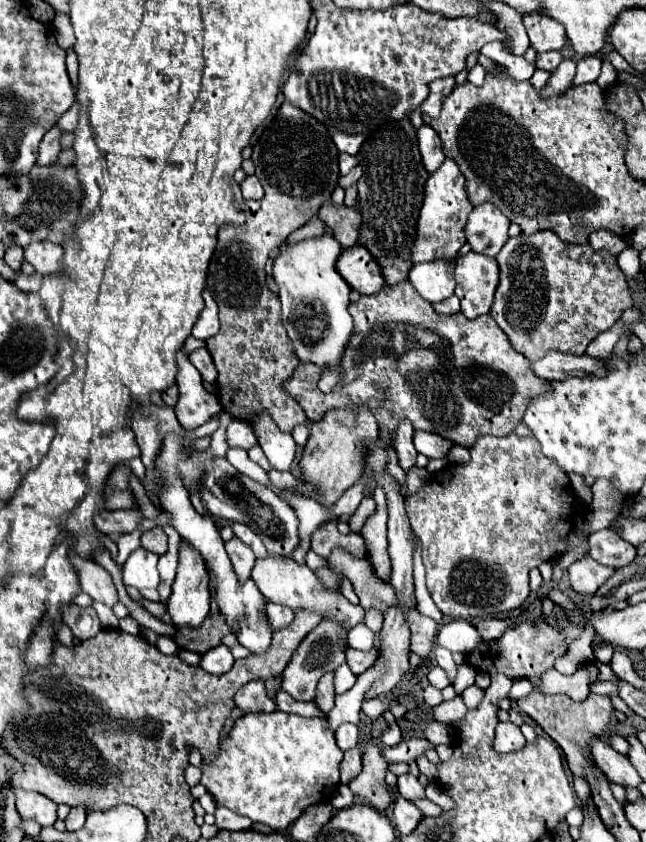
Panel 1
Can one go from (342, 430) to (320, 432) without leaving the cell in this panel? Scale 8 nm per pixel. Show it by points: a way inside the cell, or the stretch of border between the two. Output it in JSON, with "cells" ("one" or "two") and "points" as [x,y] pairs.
{"cells":"one","points":[[320,436]]}

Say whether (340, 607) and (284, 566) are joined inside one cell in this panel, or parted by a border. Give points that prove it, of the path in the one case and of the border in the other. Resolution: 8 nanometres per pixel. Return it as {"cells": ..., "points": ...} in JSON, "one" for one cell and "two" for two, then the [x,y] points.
{"cells":"one","points":[[335,601],[305,593],[293,582]]}

